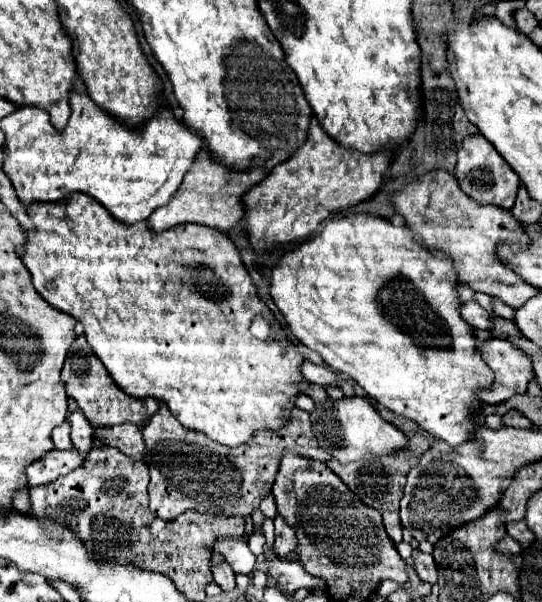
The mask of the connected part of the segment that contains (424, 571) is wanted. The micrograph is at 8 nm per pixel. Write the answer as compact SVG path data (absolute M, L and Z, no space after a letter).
M417 552L415 556L415 562L413 562L413 568L417 572L417 576L429 584L435 584L437 582L437 568L435 568L435 562L433 562L433 556L431 554L423 554L423 552Z

